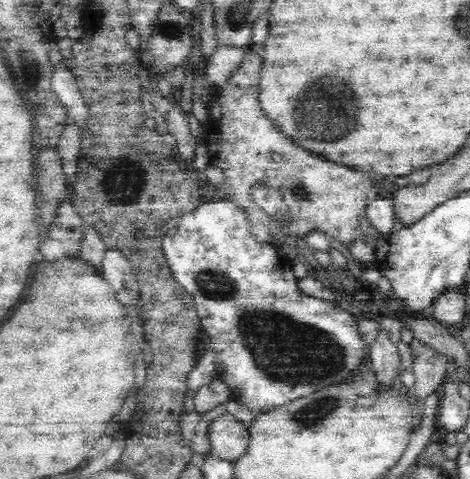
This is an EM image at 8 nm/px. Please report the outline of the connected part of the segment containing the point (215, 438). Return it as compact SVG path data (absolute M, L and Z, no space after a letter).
M224 413L208 422L208 443L214 456L232 463L246 450L249 425L230 413Z

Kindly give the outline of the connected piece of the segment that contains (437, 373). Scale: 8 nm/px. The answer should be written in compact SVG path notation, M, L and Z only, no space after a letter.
M416 338L411 342L411 348L415 354L412 368L415 384L410 395L418 402L422 398L438 393L444 372L447 371L447 358Z

